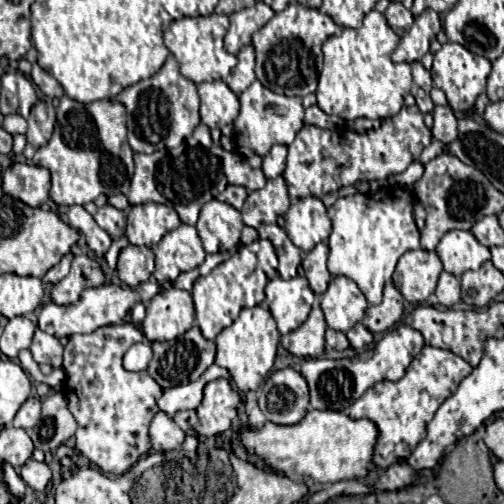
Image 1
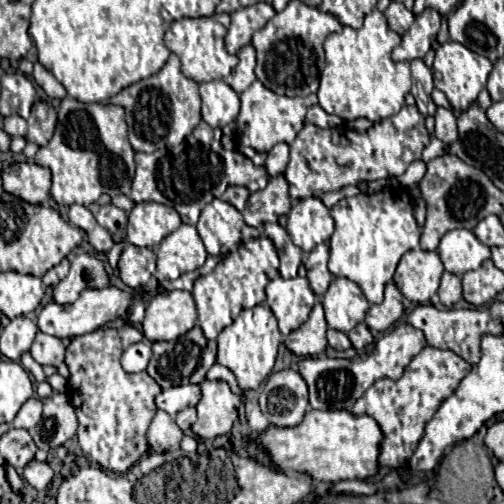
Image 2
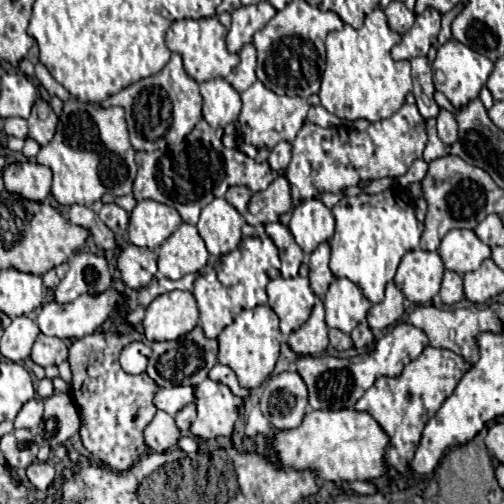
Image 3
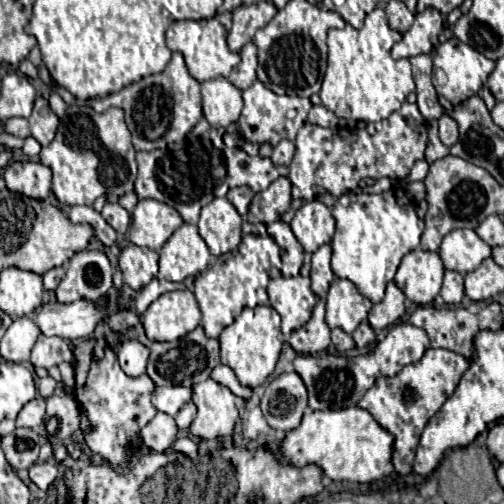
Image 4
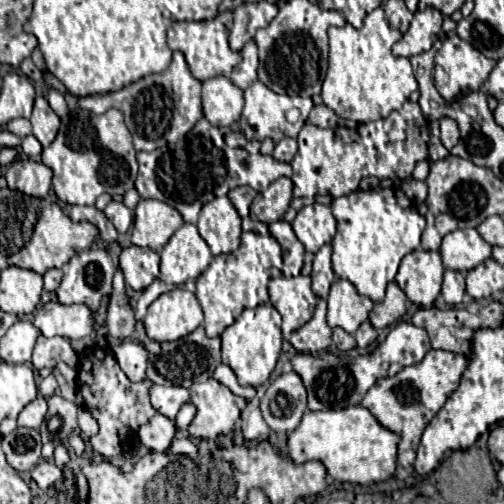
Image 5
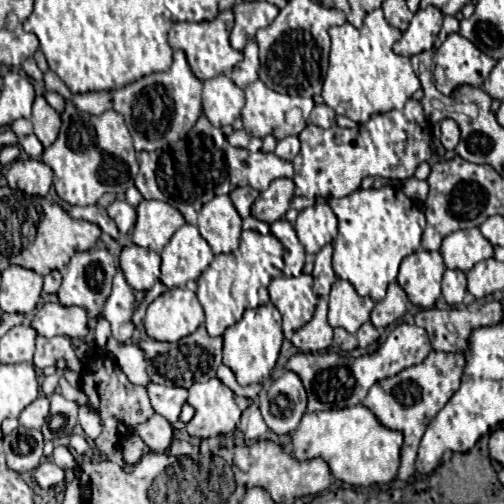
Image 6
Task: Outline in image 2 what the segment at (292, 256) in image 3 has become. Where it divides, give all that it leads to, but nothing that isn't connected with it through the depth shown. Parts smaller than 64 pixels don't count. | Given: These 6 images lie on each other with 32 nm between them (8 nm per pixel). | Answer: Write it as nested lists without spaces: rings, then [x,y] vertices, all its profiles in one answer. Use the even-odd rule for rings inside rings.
[[[264,224],[263,234],[274,242],[278,250],[282,278],[298,276],[298,266],[302,264],[302,252],[300,248],[296,248],[296,244],[292,244],[292,238],[288,236],[286,228],[280,224]]]

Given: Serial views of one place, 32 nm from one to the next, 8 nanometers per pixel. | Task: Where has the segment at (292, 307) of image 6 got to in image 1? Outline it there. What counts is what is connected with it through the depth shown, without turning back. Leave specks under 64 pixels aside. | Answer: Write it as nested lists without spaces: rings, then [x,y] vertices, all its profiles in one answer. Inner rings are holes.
[[[274,278],[266,286],[264,304],[276,318],[280,334],[288,334],[308,318],[308,312],[314,304],[314,292],[310,290],[306,278]]]

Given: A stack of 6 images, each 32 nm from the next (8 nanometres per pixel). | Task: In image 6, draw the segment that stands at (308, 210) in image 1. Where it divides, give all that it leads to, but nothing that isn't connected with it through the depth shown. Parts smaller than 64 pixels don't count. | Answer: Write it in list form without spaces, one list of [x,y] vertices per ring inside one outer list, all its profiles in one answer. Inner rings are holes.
[[[320,202],[310,208],[304,208],[298,214],[294,222],[294,230],[306,252],[316,254],[324,244],[330,244],[336,238],[338,220],[332,208],[326,202]]]

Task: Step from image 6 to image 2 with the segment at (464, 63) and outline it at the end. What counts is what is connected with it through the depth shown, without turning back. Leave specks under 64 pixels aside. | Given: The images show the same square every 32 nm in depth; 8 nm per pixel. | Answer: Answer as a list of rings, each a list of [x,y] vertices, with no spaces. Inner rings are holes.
[[[450,40],[436,50],[432,68],[434,68],[434,72],[442,74],[442,80],[434,80],[434,86],[446,94],[446,98],[450,100],[454,110],[466,110],[478,98],[480,90],[486,86],[488,74],[492,72],[492,62],[488,58],[468,50],[464,44]]]

